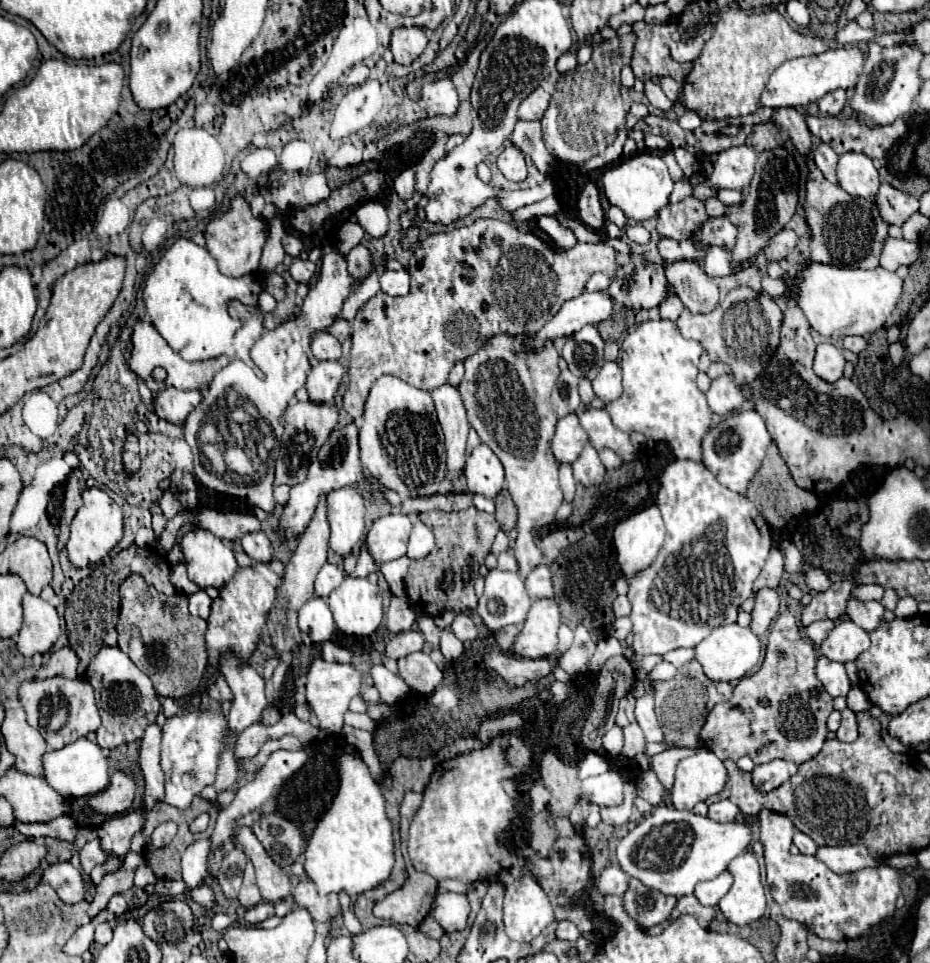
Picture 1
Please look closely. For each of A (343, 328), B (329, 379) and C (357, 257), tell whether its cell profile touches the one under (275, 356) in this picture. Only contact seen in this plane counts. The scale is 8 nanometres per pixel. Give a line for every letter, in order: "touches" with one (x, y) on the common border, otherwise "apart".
A: touches (333, 323)
B: touches (308, 374)
C: touches (349, 269)

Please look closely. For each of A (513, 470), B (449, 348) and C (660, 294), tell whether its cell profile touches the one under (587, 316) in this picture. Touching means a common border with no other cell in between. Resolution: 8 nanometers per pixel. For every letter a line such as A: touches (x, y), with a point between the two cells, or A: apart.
A: touches (535, 349)
B: touches (553, 315)
C: touches (613, 297)

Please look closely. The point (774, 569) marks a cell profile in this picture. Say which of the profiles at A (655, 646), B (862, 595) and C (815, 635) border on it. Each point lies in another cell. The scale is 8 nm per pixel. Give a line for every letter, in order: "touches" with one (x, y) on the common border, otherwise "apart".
A: touches (761, 569)
B: apart
C: apart

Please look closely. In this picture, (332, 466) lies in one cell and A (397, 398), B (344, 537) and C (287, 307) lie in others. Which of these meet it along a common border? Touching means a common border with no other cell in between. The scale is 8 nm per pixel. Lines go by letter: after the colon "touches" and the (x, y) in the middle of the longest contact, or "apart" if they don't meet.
A: touches (358, 450)
B: touches (341, 487)
C: apart

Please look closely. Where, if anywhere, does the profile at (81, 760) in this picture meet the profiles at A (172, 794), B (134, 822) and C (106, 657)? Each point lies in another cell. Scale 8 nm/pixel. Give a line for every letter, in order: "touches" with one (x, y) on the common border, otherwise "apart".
A: apart
B: apart
C: touches (100, 747)

